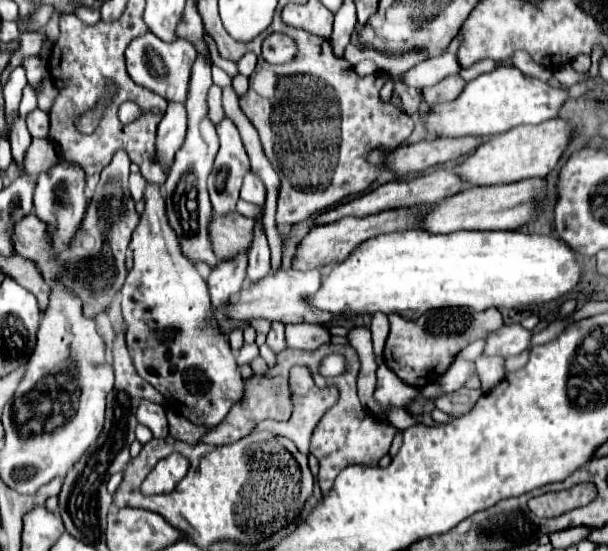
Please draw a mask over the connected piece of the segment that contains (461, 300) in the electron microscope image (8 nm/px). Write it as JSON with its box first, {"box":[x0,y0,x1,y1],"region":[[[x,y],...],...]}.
{"box":[306,230,582,320],"region":[[[398,230],[380,234],[372,240],[362,242],[350,252],[350,256],[334,264],[324,276],[318,292],[306,296],[308,304],[332,312],[340,318],[372,316],[376,312],[400,314],[406,320],[418,320],[426,310],[446,306],[466,306],[476,312],[486,308],[518,308],[530,304],[542,304],[572,292],[582,278],[582,268],[576,264],[572,250],[556,238],[522,234],[522,232],[452,232],[452,234],[430,234],[422,230]]]}

